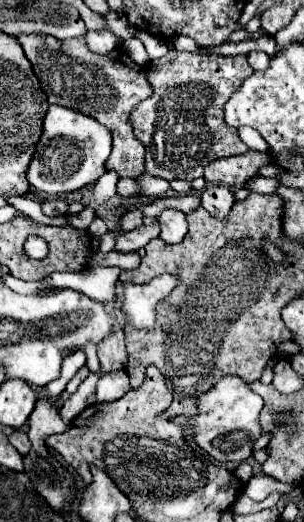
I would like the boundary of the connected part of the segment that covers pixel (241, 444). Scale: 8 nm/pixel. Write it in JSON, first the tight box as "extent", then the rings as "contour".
{"extent":[189,377,263,463],"contour":[[[225,377],[225,379],[221,379],[217,383],[217,387],[213,387],[213,391],[207,391],[205,395],[201,395],[197,399],[199,413],[189,419],[189,427],[193,429],[195,443],[203,451],[207,451],[215,461],[221,461],[221,463],[235,463],[235,461],[241,463],[241,461],[249,459],[253,455],[253,449],[251,449],[253,441],[261,437],[261,429],[259,429],[259,423],[257,423],[261,407],[263,407],[263,399],[257,393],[249,391],[249,385],[243,379],[237,379],[237,377]]]}

